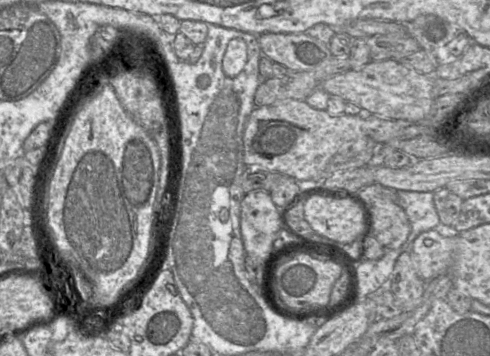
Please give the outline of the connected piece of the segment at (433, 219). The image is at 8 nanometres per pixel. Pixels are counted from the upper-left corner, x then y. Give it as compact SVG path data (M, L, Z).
M397 191L397 204L405 211L411 226L411 231L403 245L409 247L420 233L434 229L440 223L433 193Z

